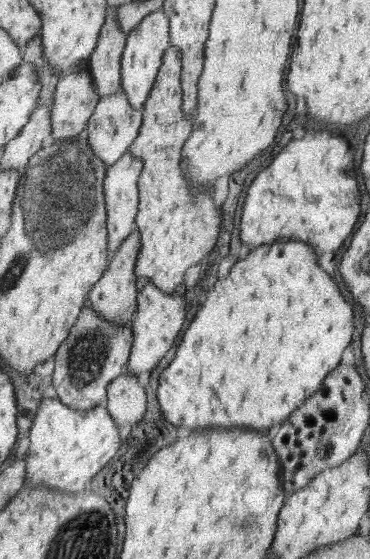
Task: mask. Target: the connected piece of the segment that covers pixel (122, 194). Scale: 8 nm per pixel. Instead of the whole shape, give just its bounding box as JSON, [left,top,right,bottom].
[105,150,144,258]

